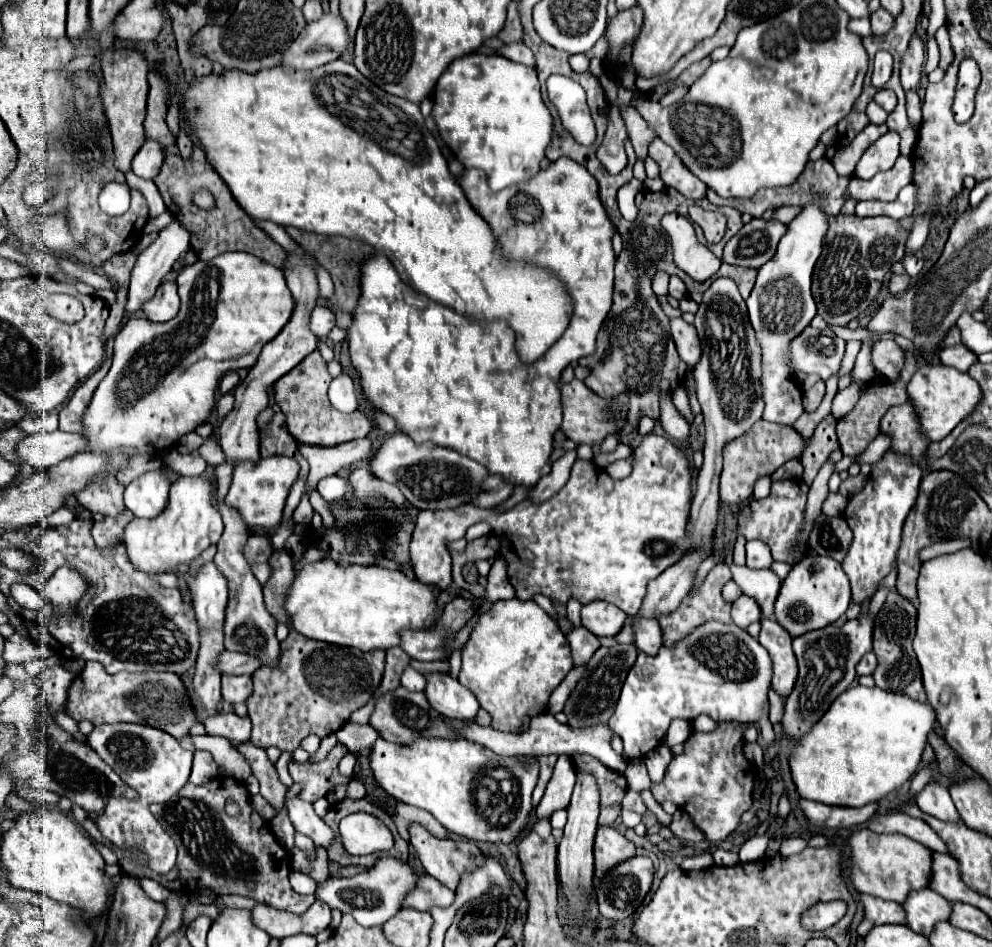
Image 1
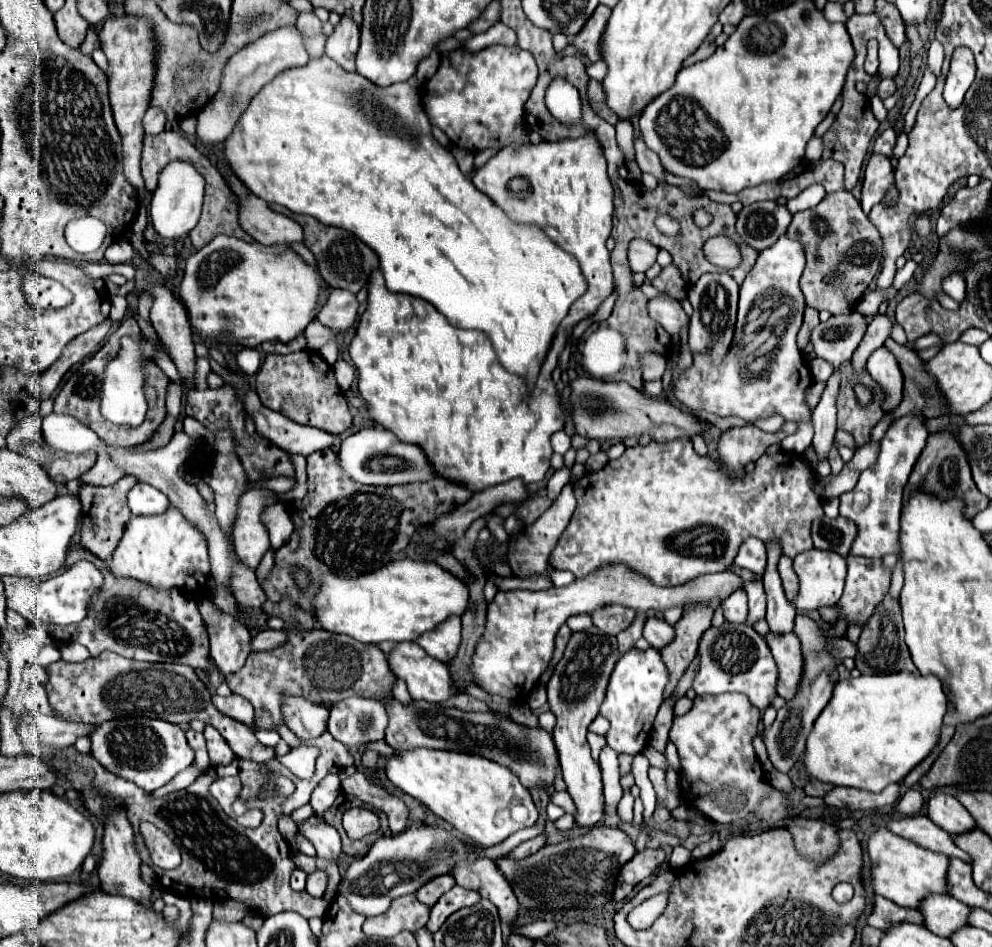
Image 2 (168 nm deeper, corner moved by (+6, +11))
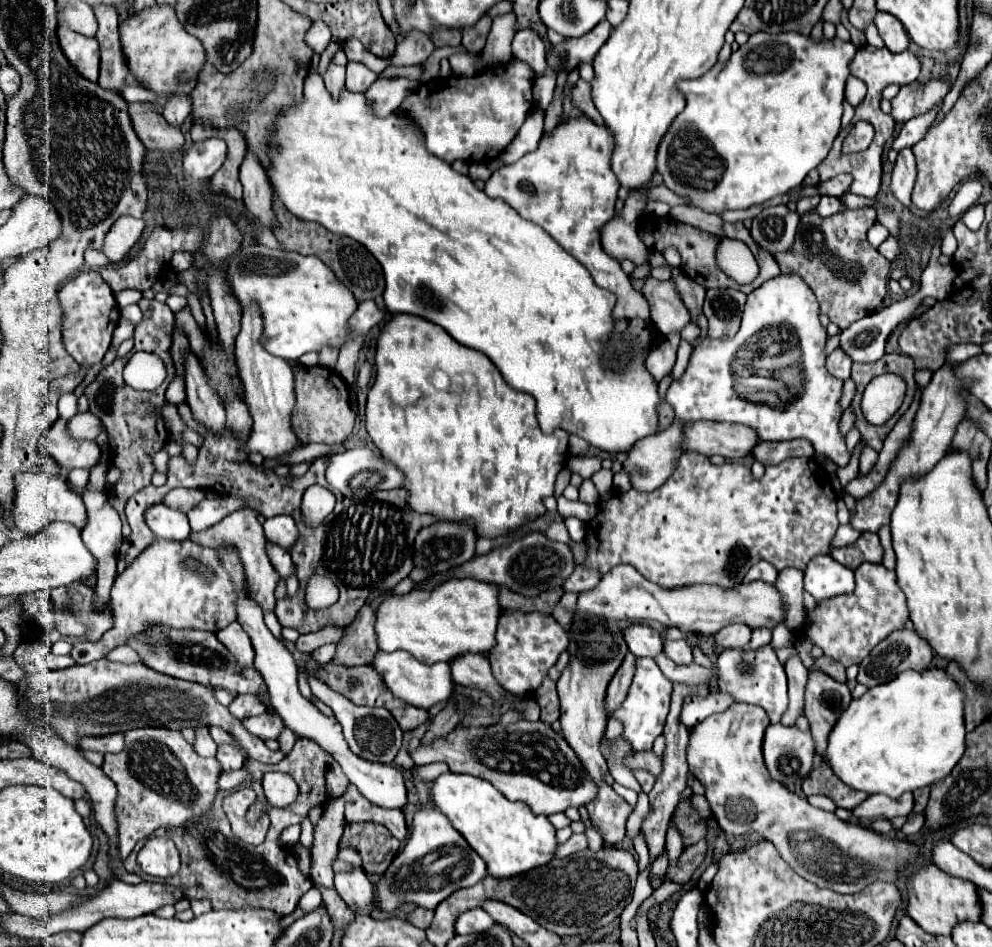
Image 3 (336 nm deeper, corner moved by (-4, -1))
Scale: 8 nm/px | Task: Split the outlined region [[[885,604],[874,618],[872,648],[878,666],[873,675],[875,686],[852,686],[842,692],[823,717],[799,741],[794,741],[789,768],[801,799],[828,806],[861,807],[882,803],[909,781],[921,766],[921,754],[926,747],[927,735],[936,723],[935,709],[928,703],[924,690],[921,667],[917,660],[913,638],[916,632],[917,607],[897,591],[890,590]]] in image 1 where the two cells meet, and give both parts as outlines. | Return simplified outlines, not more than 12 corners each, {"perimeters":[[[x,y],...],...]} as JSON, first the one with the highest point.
{"perimeters":[[[891,589],[874,618],[881,690],[927,701],[917,607]],[[852,686],[794,741],[801,799],[882,803],[921,766],[928,701]]]}

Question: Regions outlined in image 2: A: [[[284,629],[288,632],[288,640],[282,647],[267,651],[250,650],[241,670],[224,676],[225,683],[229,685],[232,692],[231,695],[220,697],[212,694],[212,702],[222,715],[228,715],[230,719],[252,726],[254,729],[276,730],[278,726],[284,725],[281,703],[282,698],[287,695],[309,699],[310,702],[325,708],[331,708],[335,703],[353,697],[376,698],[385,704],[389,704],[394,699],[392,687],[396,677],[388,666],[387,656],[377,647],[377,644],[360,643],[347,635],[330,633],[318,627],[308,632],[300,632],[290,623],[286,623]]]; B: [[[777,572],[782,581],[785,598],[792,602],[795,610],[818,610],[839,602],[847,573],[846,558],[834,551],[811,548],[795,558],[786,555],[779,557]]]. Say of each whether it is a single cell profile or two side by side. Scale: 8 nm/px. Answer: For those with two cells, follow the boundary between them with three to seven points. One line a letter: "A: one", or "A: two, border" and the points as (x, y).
A: two, border (232, 693), (244, 696), (252, 704), (253, 726)
B: two, border (792, 558), (793, 570), (798, 582), (797, 593), (792, 602)

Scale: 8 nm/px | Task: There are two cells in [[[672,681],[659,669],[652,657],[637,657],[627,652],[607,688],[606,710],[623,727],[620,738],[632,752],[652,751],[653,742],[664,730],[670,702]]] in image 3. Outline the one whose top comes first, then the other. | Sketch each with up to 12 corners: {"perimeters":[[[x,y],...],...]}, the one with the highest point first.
{"perimeters":[[[627,652],[606,695],[610,715],[625,700],[637,658]],[[638,657],[625,700],[609,715],[632,752],[664,730],[672,681]]]}

